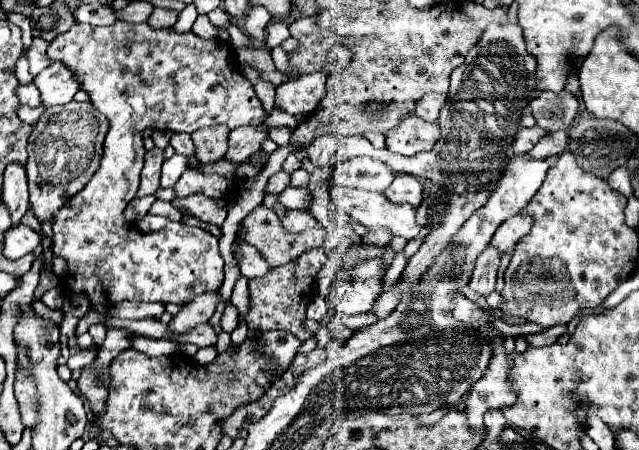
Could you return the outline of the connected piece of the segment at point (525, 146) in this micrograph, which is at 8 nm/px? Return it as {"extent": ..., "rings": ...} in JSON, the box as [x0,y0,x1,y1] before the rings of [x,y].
{"extent":[514,126,546,154],"rings":[[[538,126],[520,128],[520,132],[516,134],[516,140],[514,140],[514,152],[516,152],[516,154],[520,154],[520,152],[530,152],[532,146],[534,146],[542,136],[546,136],[546,130],[540,130]]]}

